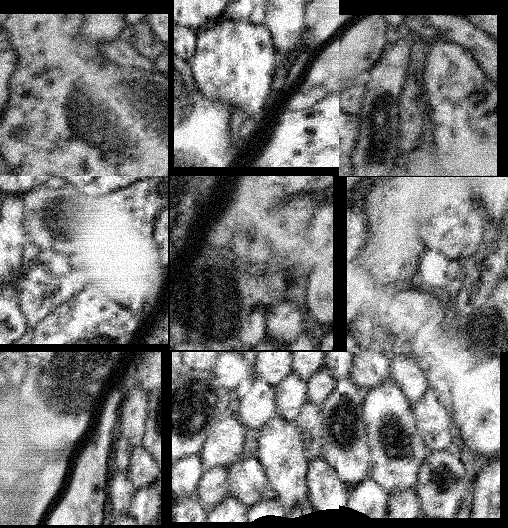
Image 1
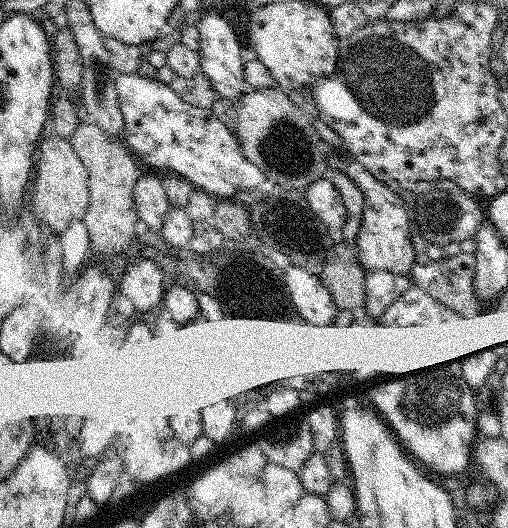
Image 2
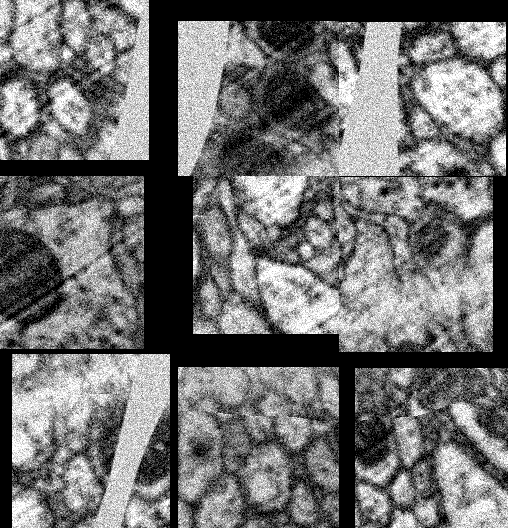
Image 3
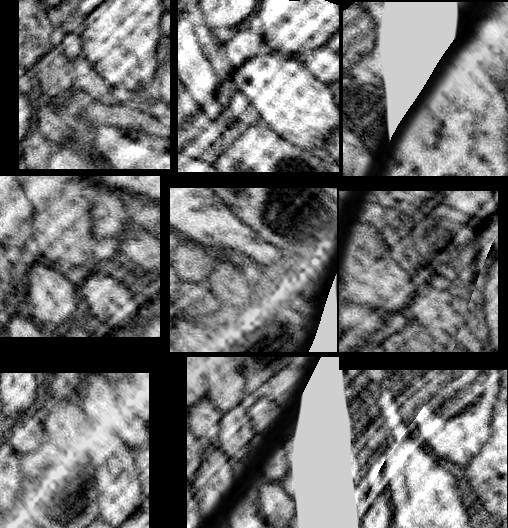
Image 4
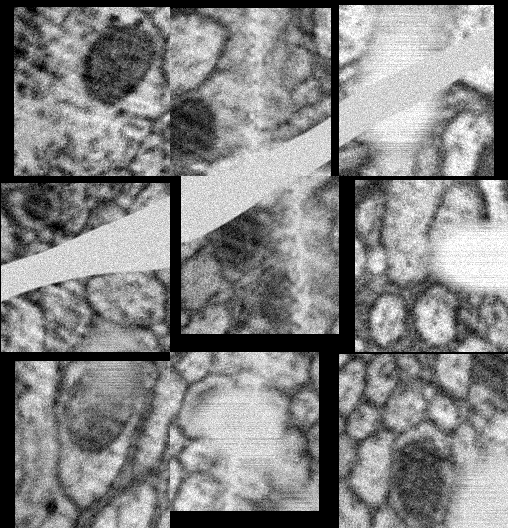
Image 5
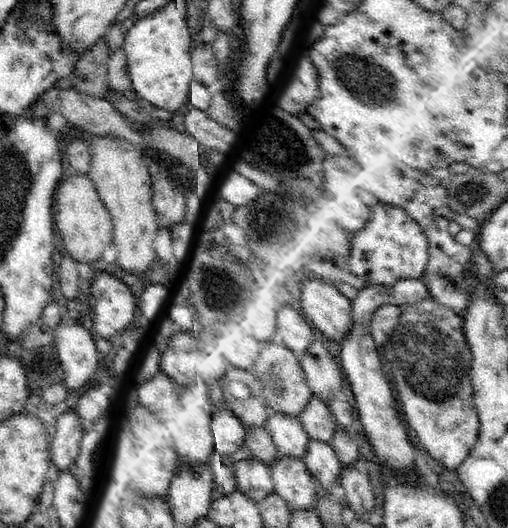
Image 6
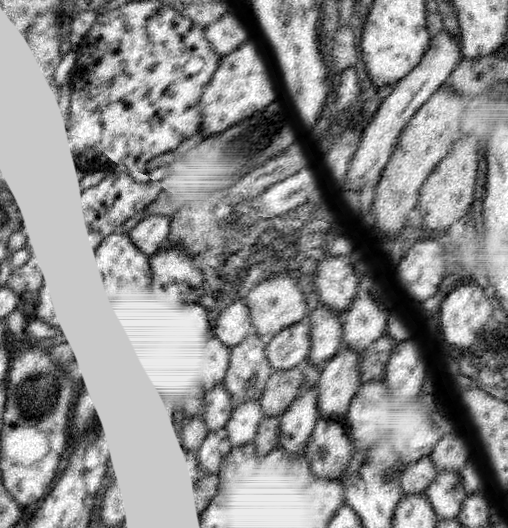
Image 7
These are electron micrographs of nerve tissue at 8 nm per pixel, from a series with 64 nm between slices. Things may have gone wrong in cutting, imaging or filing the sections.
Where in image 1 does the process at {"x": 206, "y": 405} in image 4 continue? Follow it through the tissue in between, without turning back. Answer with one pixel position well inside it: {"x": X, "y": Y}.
{"x": 290, "y": 394}

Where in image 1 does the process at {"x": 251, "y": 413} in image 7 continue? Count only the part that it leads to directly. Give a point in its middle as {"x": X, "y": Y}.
{"x": 182, "y": 478}

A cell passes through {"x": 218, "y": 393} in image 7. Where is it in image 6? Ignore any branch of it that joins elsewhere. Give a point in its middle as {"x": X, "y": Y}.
{"x": 317, "y": 420}

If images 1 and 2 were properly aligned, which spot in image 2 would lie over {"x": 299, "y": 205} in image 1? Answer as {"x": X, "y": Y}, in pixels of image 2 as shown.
{"x": 175, "y": 190}

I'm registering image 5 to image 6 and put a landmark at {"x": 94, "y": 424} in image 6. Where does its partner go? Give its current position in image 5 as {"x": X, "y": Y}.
{"x": 441, "y": 424}

